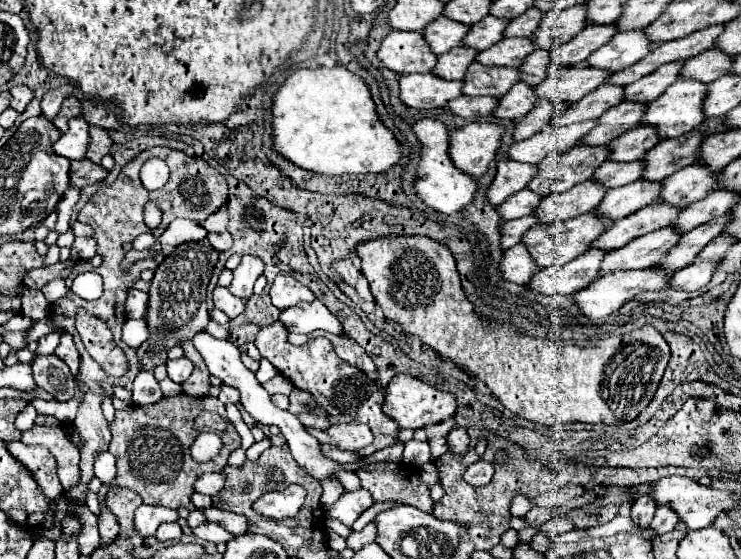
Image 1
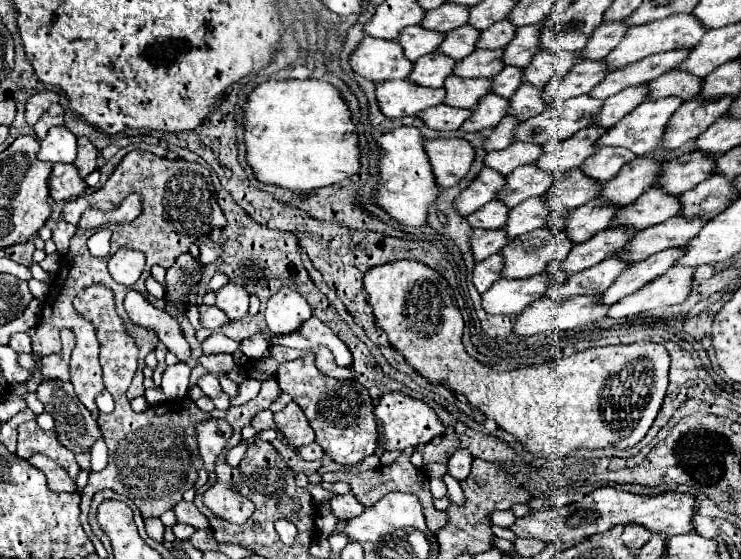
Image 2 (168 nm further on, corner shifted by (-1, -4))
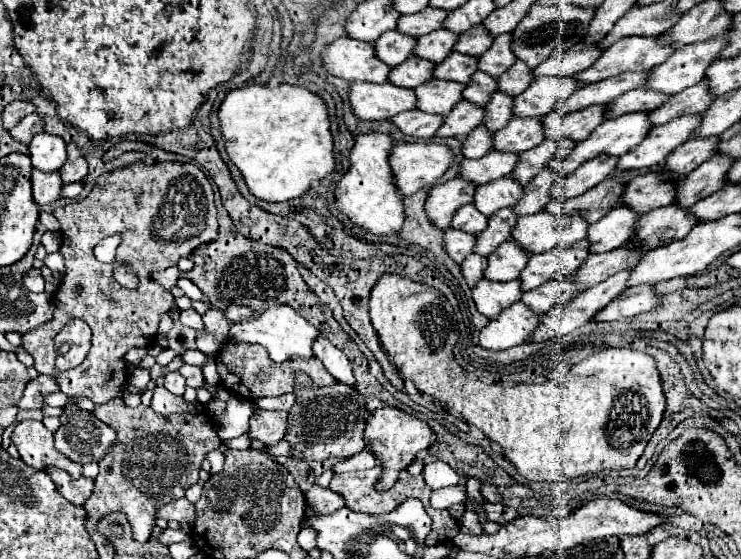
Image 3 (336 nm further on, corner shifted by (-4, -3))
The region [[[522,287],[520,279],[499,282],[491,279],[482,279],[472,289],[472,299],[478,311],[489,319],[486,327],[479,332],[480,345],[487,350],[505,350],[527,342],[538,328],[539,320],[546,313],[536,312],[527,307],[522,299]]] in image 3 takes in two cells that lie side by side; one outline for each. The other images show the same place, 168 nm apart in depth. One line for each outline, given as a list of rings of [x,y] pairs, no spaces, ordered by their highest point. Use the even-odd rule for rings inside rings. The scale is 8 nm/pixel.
[[[482,279],[472,289],[472,299],[478,311],[489,320],[498,317],[502,311],[511,307],[522,299],[522,287],[520,279],[499,282],[491,279]]]
[[[522,300],[517,301],[487,322],[479,332],[480,345],[484,349],[498,351],[524,344],[545,314],[531,310]]]

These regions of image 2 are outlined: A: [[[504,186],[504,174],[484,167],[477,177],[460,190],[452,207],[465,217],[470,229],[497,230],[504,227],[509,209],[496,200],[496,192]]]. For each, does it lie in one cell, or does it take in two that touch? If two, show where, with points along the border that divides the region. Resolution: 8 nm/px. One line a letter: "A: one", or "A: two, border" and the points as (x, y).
A: two, border (495, 200), (475, 208), (465, 217)

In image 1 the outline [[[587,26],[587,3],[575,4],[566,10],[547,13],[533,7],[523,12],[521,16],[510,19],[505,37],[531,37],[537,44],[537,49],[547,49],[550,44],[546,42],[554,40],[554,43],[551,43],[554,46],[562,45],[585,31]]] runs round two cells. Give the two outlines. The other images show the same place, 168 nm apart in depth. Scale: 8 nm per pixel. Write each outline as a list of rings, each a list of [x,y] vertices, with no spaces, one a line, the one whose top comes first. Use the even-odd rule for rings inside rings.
[[[587,3],[575,4],[566,10],[545,13],[537,33],[533,34],[531,38],[537,44],[537,49],[547,49],[550,44],[546,44],[546,42],[554,40],[554,43],[551,43],[554,46],[562,45],[572,40],[580,32],[585,31],[587,26]]]
[[[536,7],[526,10],[521,16],[510,19],[510,25],[506,27],[505,37],[531,37],[537,33],[538,26],[542,23],[544,16],[545,13]]]

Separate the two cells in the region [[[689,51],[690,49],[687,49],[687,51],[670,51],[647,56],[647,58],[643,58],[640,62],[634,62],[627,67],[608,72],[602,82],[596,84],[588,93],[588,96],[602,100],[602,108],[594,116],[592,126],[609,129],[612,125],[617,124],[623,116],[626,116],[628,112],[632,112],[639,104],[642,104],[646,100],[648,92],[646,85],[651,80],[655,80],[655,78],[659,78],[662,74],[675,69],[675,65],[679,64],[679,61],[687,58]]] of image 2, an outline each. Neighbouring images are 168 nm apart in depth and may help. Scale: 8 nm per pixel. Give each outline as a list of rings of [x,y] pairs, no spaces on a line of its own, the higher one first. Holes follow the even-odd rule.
[[[690,49],[659,53],[647,56],[640,62],[634,62],[627,67],[612,70],[608,72],[602,82],[592,88],[588,96],[597,100],[605,100],[630,86],[647,85],[651,80],[675,69],[675,65],[679,64],[679,61],[687,58],[689,51]]]
[[[646,84],[630,86],[614,96],[602,100],[602,108],[592,120],[593,127],[609,129],[617,124],[628,112],[632,112],[646,100]]]

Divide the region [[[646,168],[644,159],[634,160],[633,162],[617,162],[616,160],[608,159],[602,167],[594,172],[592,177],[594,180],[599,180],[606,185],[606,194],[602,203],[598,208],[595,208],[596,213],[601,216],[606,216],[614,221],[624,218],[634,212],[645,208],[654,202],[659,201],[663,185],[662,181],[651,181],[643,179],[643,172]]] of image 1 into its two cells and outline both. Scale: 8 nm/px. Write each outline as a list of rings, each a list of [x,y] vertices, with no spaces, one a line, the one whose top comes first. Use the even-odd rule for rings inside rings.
[[[608,159],[602,167],[594,172],[592,177],[606,185],[606,189],[625,186],[642,178],[646,168],[644,159],[634,160],[633,162],[617,162]]]
[[[640,178],[625,186],[607,189],[595,211],[616,221],[659,201],[662,189],[662,181]]]

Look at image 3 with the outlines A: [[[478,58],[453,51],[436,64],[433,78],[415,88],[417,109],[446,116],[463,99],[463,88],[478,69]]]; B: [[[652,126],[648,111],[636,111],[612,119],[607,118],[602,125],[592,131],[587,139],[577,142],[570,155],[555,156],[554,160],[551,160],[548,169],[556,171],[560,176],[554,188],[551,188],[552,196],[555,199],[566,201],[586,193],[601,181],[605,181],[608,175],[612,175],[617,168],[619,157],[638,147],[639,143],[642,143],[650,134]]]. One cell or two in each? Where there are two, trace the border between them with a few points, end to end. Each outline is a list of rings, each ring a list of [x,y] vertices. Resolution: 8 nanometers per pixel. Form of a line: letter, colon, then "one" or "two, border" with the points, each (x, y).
A: two, border (433, 78), (454, 80), (464, 84)
B: two, border (618, 158), (610, 154), (599, 154), (583, 162), (567, 175), (560, 177)

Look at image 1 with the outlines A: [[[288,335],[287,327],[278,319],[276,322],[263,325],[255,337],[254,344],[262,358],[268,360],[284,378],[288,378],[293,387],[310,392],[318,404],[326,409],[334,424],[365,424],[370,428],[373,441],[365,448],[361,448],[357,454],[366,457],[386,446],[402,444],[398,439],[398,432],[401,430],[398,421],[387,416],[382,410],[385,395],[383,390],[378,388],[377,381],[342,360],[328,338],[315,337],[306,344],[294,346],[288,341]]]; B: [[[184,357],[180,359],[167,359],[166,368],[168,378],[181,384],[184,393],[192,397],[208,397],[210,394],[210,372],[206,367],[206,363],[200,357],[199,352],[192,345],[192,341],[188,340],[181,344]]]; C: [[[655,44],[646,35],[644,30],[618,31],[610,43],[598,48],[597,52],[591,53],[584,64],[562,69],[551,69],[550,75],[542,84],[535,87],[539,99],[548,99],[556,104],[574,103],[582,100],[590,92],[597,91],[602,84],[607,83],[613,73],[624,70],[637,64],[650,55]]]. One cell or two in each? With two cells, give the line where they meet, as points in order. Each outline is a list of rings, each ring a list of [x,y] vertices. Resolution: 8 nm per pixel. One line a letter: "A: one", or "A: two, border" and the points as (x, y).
A: one
B: two, border (184, 356), (192, 362), (193, 369), (181, 385)
C: two, border (584, 64), (605, 68), (612, 73)

